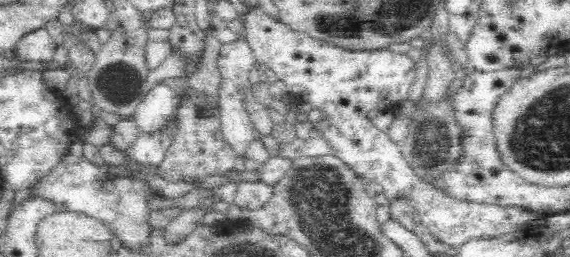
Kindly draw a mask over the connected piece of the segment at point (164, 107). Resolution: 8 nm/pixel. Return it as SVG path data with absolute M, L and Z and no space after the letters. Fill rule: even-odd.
M165 83L150 84L132 120L139 126L142 133L162 130L173 113L173 102L175 102L175 93L171 86Z

